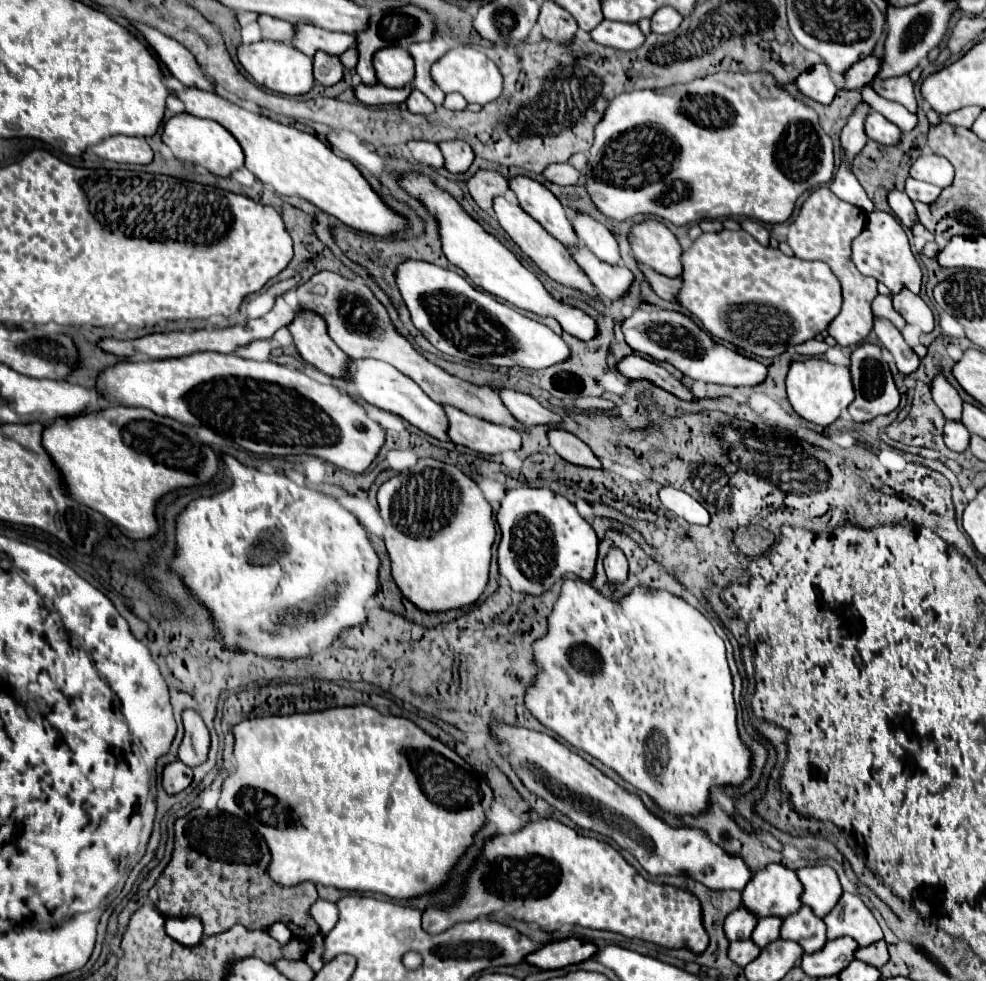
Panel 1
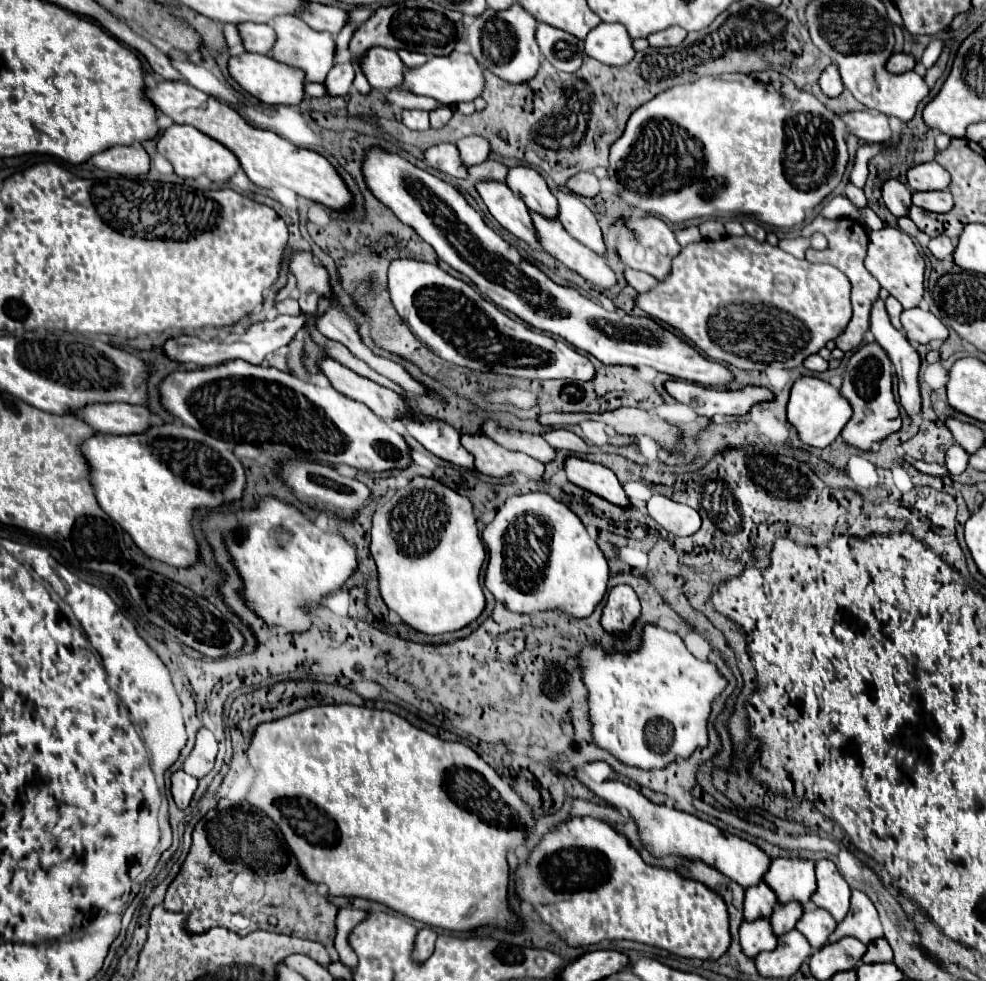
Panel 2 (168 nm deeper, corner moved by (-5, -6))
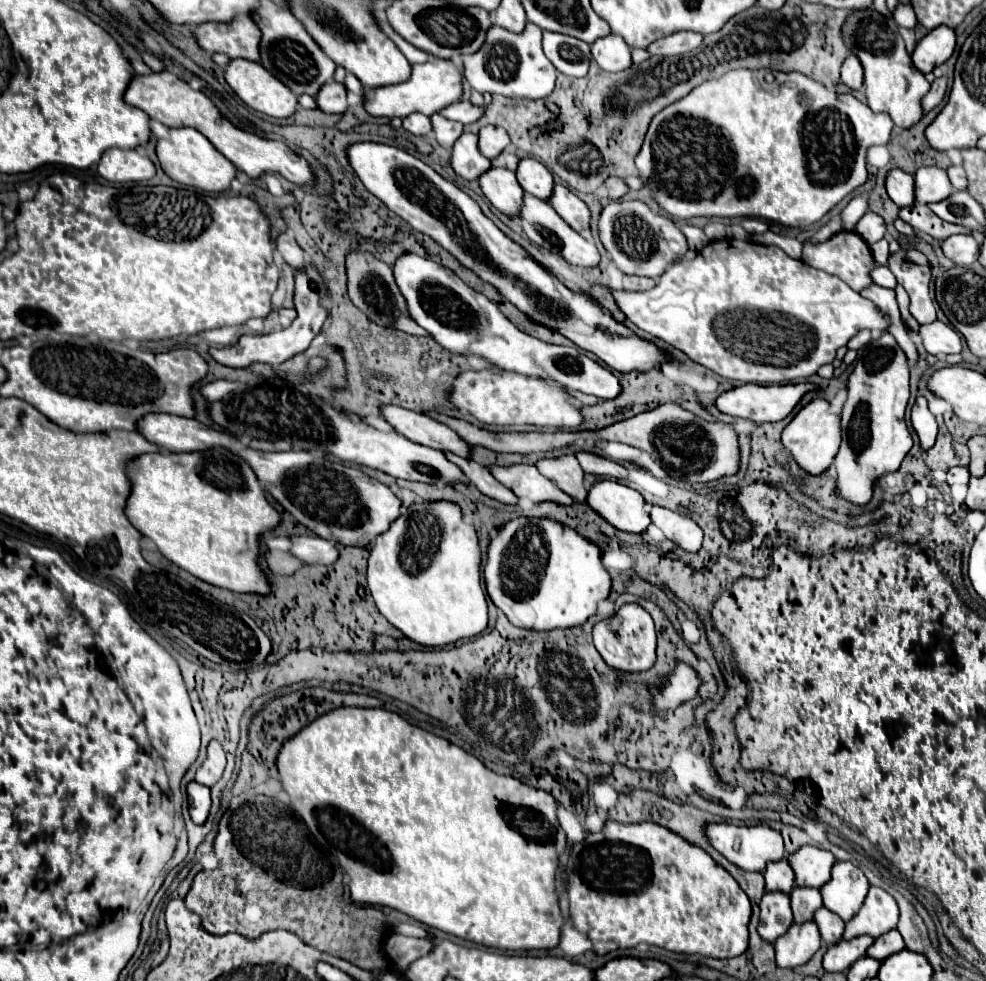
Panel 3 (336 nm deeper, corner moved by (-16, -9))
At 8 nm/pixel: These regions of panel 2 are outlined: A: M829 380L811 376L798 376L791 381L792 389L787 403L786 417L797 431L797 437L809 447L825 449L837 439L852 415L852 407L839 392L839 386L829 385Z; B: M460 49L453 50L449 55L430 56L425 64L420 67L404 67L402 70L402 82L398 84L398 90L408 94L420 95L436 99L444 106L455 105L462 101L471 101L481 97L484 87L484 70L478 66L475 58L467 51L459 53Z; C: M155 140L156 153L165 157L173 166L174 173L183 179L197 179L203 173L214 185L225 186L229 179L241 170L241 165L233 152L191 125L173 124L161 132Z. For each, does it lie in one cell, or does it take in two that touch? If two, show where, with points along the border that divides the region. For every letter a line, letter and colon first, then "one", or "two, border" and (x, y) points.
A: one
B: one
C: one

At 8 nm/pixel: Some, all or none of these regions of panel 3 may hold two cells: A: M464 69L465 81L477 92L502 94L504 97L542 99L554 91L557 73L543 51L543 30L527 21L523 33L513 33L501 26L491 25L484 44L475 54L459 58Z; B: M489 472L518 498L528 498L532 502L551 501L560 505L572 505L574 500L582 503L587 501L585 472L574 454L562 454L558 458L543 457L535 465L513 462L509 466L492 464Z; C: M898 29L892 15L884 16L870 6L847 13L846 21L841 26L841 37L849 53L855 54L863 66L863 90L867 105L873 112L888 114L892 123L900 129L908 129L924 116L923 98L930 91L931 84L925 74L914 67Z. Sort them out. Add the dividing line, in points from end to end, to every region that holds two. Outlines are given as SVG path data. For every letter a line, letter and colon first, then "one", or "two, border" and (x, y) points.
A: one
B: two, border (535, 465), (545, 477), (549, 477), (573, 500)
C: one

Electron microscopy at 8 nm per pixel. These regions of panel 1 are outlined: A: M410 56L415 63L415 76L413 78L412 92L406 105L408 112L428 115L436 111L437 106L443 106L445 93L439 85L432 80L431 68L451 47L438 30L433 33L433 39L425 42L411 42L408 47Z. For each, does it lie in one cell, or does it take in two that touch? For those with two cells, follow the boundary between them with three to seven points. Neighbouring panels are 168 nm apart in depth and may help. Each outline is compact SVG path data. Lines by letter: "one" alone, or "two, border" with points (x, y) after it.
A: two, border (412, 87), (416, 87), (437, 105)

